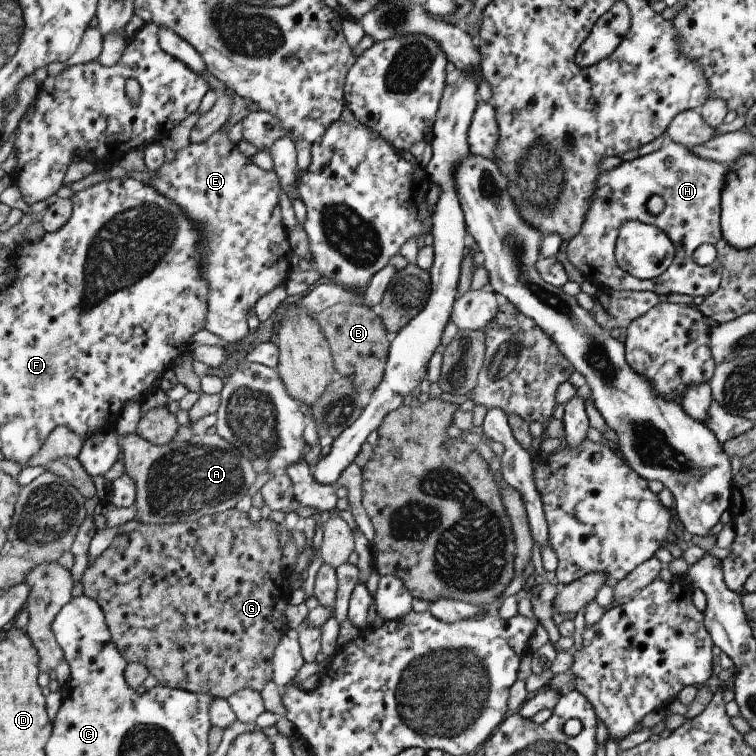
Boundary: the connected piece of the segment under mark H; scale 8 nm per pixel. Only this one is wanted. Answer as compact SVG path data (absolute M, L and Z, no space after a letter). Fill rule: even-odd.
M667 141L656 152L643 157L637 157L631 162L622 162L609 172L599 172L597 189L589 202L584 221L580 230L575 234L567 246L565 253L569 263L577 269L585 281L589 281L598 289L606 287L612 290L650 291L657 297L668 294L683 294L691 297L707 297L713 295L720 284L722 269L716 260L708 266L698 266L693 262L692 254L701 244L715 245L720 241L720 193L725 183L727 164L721 165L712 161L703 161L689 153L689 148ZM658 195L663 198L664 210L659 215L651 215L646 208L649 196ZM638 221L645 225L652 225L661 230L674 247L674 258L671 265L658 278L638 280L631 277L627 271L616 263L615 246L619 231L624 223Z

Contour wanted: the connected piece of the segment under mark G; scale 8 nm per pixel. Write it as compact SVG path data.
M237 508L224 513L206 515L194 522L177 522L165 525L143 523L139 529L115 537L108 548L90 563L81 578L83 594L94 598L104 608L114 643L120 648L128 662L145 663L159 684L194 693L210 694L215 699L217 697L228 699L245 688L261 692L269 682L274 680L273 659L276 655L275 651L289 632L289 626L285 623L285 610L289 608L293 589L290 572L281 566L283 547L281 547L281 540L279 540L279 526L280 524L273 522L271 518L263 518L258 522L253 522L247 512L242 512Z

